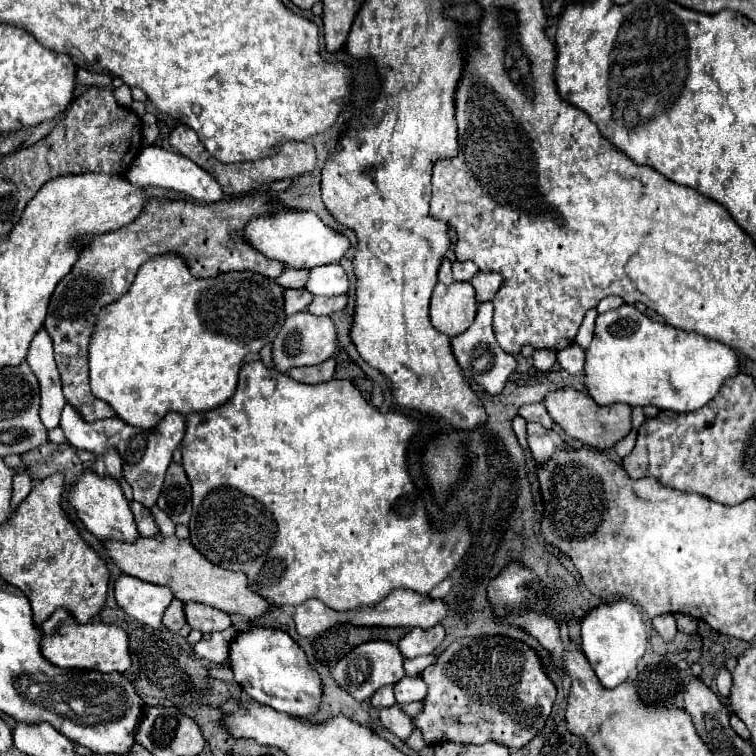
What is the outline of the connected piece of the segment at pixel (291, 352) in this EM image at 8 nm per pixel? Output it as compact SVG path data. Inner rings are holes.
M297 312L287 316L273 342L273 358L279 372L287 372L293 366L313 366L321 364L333 356L337 350L337 330L329 316L313 316L309 312Z

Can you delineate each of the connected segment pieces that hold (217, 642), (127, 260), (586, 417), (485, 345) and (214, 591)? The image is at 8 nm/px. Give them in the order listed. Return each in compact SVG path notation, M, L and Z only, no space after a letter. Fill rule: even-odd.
M227 628L223 632L211 632L211 634L203 634L203 638L193 644L193 650L199 658L205 658L209 662L215 664L225 664L229 660L229 640L233 640L235 636L235 628Z
M245 196L243 200L221 200L209 204L153 198L131 224L117 228L117 232L79 238L79 258L69 270L69 274L63 276L63 280L57 284L51 296L49 312L45 318L45 330L53 340L55 362L61 372L65 398L85 422L115 416L111 406L95 398L89 388L87 348L93 332L91 316L95 316L103 306L121 298L129 290L141 264L169 252L179 254L189 266L191 276L195 278L213 278L229 270L251 270L267 278L279 276L285 268L283 264L267 260L263 254L259 254L245 242L241 244L231 240L233 232L239 234L253 216L269 214L273 210L275 208L269 206L267 196Z
M563 388L549 392L545 396L545 408L549 416L575 440L581 440L585 446L597 450L609 450L619 440L623 440L631 432L631 406L629 404L611 404L599 406L587 394L577 392L573 388Z
M483 302L479 304L479 310L477 310L477 318L475 322L467 328L467 332L451 338L451 350L455 354L455 360L457 364L461 366L465 378L473 378L479 386L483 386L489 394L499 394L509 378L509 374L515 370L517 362L511 354L507 354L495 340L495 334L493 334L493 304L491 302Z
M139 534L133 544L117 544L117 540L109 540L109 544L105 544L105 550L121 572L135 576L143 582L163 584L171 588L175 598L181 602L203 602L213 608L221 608L227 614L241 614L249 622L253 622L257 616L273 606L271 602L263 600L247 588L247 578L241 572L229 572L225 568L209 564L209 560L201 556L189 540L161 534L147 538Z

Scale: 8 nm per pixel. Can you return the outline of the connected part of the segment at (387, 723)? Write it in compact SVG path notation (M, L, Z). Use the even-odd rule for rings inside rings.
M395 704L395 706L389 706L389 708L381 708L379 712L379 718L381 718L381 724L393 732L399 740L407 740L409 734L413 732L413 722L411 722L411 716L403 714L401 708Z

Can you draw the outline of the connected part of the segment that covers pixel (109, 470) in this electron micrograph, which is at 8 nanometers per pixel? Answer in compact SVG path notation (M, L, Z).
M115 448L97 454L97 456L95 456L93 470L95 470L97 474L101 474L101 476L103 476L103 474L109 474L109 476L113 476L113 478L119 480L119 478L123 476L123 470L121 470L121 458L119 458L119 454L115 452Z

